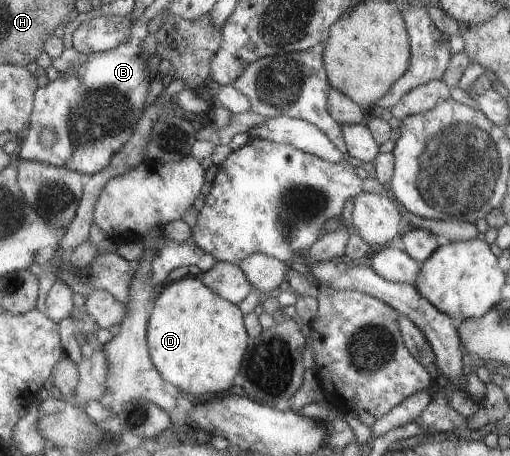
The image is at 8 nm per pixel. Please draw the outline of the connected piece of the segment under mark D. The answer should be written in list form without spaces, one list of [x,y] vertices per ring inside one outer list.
[[[188,275],[172,282],[154,299],[154,309],[147,321],[147,348],[151,362],[168,383],[192,399],[202,399],[202,395],[218,396],[218,393],[224,393],[232,385],[232,379],[242,367],[242,358],[250,340],[244,318],[245,315],[236,304],[214,294],[195,276]]]

